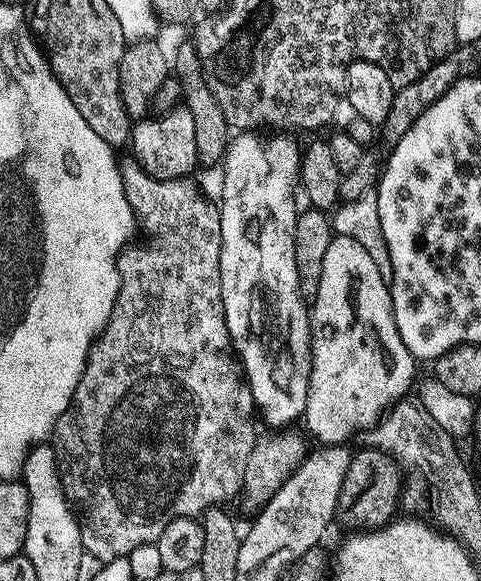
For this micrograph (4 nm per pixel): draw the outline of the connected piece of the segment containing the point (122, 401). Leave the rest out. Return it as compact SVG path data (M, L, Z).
M127 159L128 161L121 160L119 162L120 174L122 175L122 183L124 184L124 194L126 199L130 203L132 212L136 214L137 222L145 229L150 236L153 237L153 241L149 243L145 249L132 249L127 248L120 254L120 260L118 262L120 266L120 290L116 296L116 302L112 308L112 314L110 319L106 323L106 327L100 333L99 337L93 342L92 350L88 353L88 362L86 367L82 371L80 376L80 382L78 387L74 391L72 401L66 407L66 411L58 419L56 428L54 430L54 448L56 450L56 470L60 473L60 482L64 488L64 498L68 500L68 504L71 505L73 513L76 515L76 520L80 522L80 542L84 548L84 552L90 555L97 556L103 562L112 560L118 560L120 558L127 558L130 551L134 551L134 547L142 547L143 545L151 545L155 543L162 535L162 531L166 528L171 521L178 519L179 517L194 517L199 518L203 514L204 510L211 509L213 507L223 506L224 501L228 501L237 492L238 494L244 488L244 476L246 475L246 463L250 459L250 451L254 451L256 442L258 440L258 432L256 433L256 425L252 422L254 418L254 406L252 404L252 392L250 387L246 384L245 378L242 376L242 366L233 350L232 340L228 334L228 328L226 327L226 319L224 318L224 308L222 307L222 287L220 286L220 244L222 243L222 227L220 226L220 211L215 204L212 205L206 198L200 194L198 186L192 182L192 179L181 179L178 181L162 181L160 179L154 179L146 170L140 166L134 159Z

